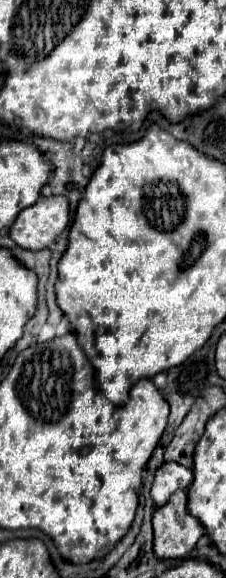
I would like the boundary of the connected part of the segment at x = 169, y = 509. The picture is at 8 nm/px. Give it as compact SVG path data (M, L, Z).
M186 490L174 492L174 496L154 510L154 554L160 560L184 558L204 534L204 528L186 510Z

